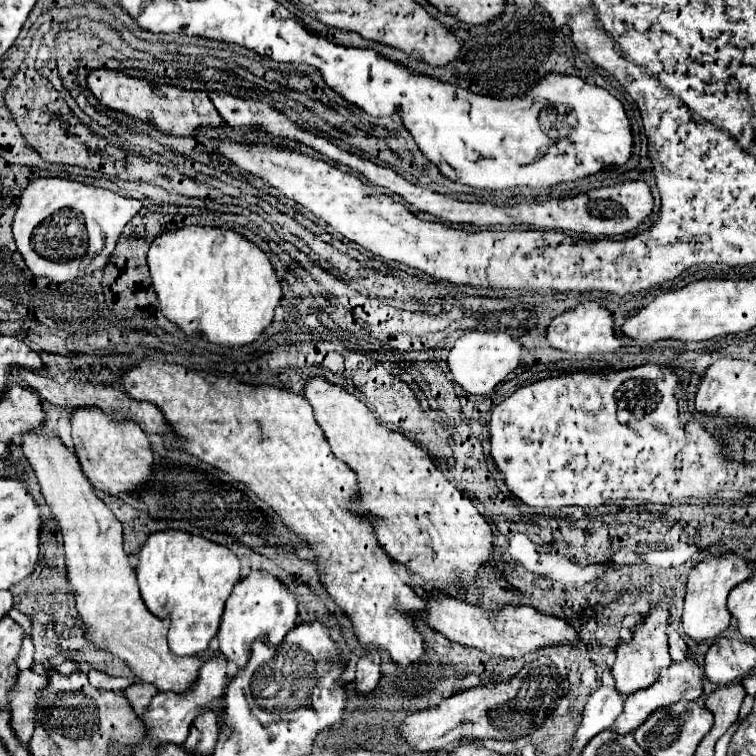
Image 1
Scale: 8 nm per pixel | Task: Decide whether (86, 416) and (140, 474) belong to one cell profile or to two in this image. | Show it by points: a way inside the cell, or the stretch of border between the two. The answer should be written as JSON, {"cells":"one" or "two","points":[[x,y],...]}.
{"cells":"one","points":[[112,444]]}

